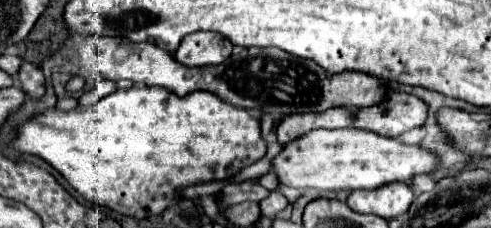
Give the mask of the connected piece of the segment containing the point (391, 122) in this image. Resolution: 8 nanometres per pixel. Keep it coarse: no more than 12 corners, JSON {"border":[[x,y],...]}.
{"border":[[390,91],[386,101],[358,109],[354,125],[382,137],[422,127],[428,105]]}

